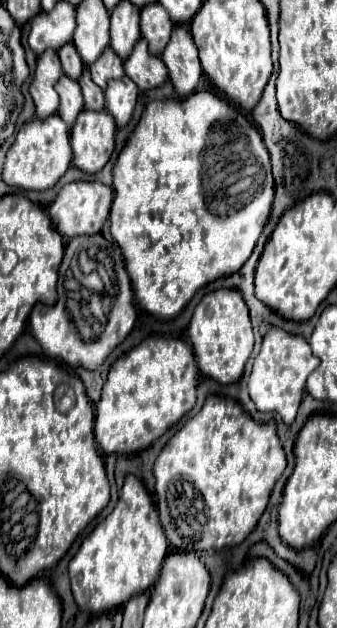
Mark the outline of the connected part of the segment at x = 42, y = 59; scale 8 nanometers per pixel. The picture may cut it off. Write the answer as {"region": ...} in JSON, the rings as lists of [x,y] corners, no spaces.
{"region":[[[48,49],[38,57],[34,79],[30,83],[30,95],[36,105],[36,117],[46,119],[58,109],[58,93],[54,91],[56,81],[62,75],[58,53]]]}

